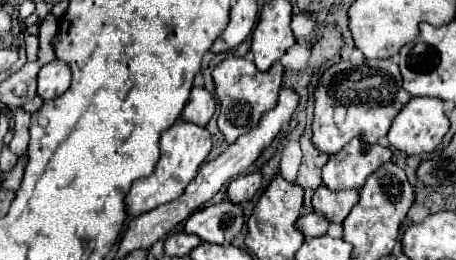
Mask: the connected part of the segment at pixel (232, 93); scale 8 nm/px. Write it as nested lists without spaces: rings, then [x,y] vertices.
[[[228,56],[222,60],[214,72],[214,84],[216,84],[216,94],[220,98],[220,116],[218,116],[218,128],[226,136],[228,144],[234,144],[238,136],[244,132],[256,128],[260,122],[260,116],[276,106],[276,96],[278,90],[282,88],[282,76],[284,76],[284,66],[276,62],[268,72],[260,72],[254,62],[238,56]]]

